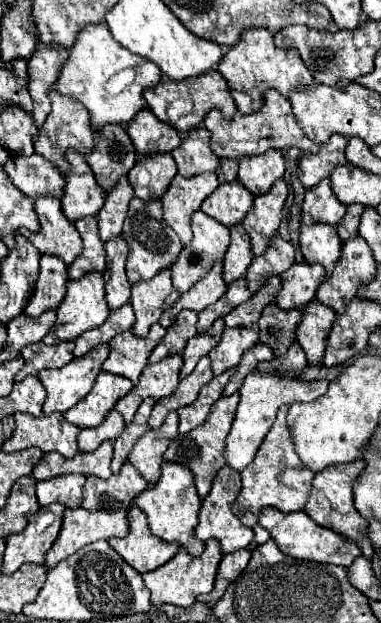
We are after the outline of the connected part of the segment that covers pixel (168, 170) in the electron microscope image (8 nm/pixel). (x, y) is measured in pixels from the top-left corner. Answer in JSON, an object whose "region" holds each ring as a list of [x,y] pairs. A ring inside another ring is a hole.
{"region":[[[171,154],[139,156],[131,172],[127,174],[135,196],[141,200],[161,198],[169,188],[173,176],[177,174],[177,164]]]}

